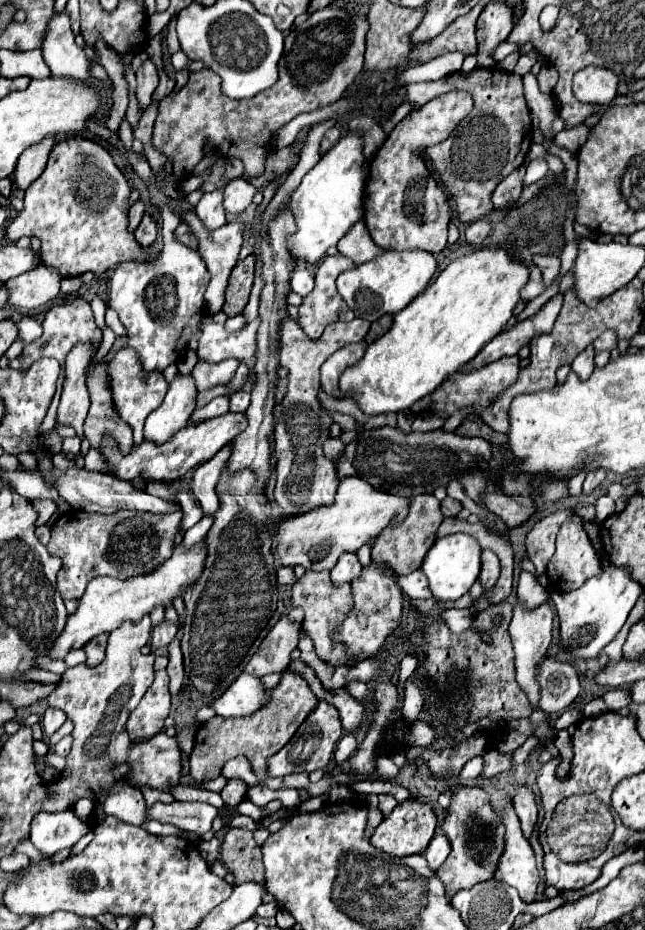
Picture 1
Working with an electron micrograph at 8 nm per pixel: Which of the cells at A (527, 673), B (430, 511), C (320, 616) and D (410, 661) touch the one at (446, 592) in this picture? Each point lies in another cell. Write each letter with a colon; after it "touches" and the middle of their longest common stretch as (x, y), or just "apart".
A: apart
B: touches (427, 552)
C: apart
D: apart

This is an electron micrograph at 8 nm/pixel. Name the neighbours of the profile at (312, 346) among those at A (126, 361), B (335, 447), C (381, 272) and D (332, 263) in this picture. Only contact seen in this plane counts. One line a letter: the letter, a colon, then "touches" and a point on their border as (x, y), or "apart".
A: apart
B: touches (325, 453)
C: touches (363, 318)
D: touches (323, 329)

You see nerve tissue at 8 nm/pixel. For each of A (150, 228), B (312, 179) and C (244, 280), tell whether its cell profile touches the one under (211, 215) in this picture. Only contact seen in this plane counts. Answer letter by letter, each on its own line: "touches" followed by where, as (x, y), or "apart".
A: apart
B: apart
C: apart

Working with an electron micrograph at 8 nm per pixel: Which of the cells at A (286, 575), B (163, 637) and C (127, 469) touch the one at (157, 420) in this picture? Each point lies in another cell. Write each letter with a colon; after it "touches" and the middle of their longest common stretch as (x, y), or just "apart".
A: apart
B: apart
C: touches (169, 439)

